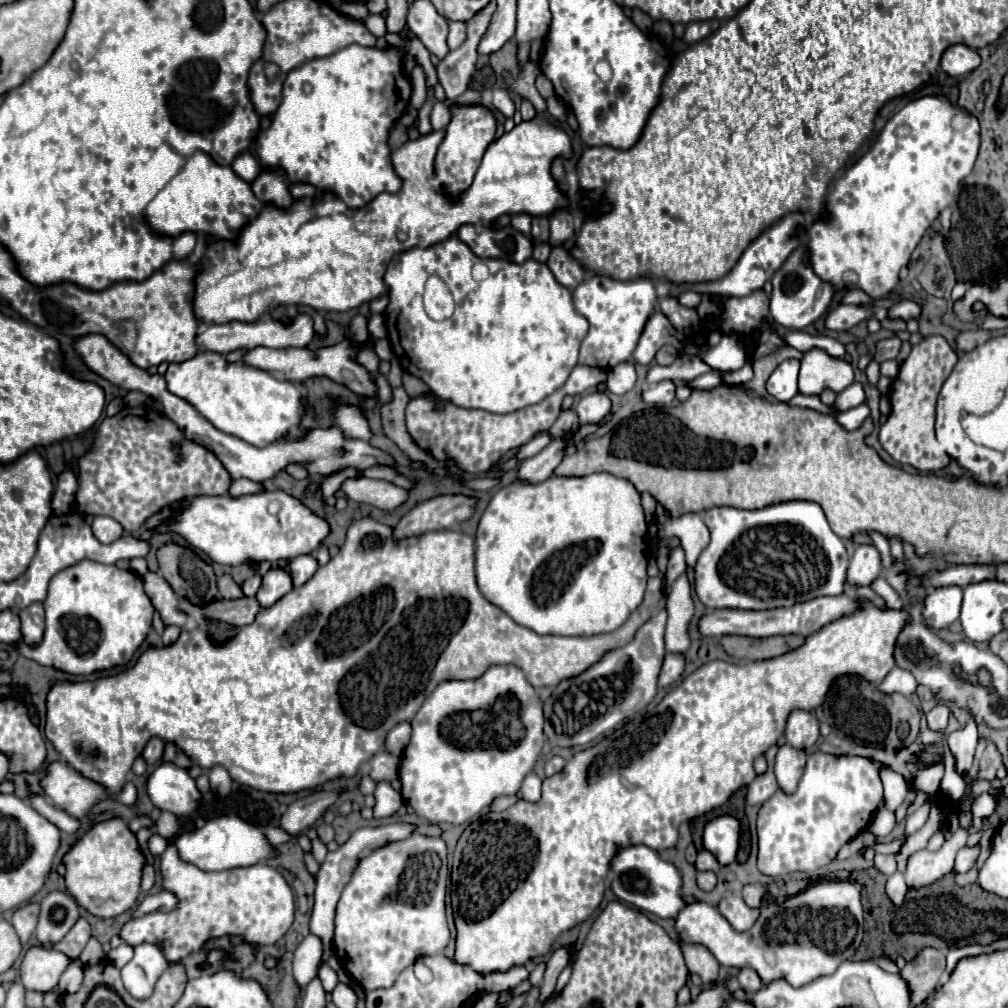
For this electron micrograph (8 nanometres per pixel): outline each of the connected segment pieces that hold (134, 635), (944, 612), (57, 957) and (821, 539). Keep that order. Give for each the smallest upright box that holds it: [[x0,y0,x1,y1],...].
[[11,561,154,675],[924,585,962,629],[20,945,72,991],[694,501,848,611]]

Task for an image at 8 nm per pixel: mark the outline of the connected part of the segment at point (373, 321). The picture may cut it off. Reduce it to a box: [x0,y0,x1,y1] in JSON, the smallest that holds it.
[370,315,386,337]

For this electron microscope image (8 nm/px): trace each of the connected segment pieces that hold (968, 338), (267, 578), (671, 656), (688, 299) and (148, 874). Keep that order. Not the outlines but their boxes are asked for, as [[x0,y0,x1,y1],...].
[[958,329,992,351],[256,569,292,607],[658,653,686,687],[679,291,703,309],[141,863,155,892]]

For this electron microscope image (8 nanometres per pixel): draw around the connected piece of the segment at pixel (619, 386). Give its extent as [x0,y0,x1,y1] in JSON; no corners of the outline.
[606,361,636,395]

